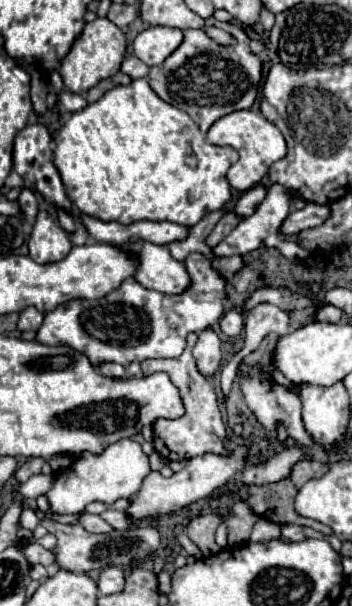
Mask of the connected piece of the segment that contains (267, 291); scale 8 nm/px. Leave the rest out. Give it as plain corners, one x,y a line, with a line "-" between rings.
263,287
263,289
257,289
253,293
253,297
247,299
245,309
253,309
257,303
263,303
263,301
277,305
283,311
293,311
293,309
301,309
301,307
309,307
311,305
311,299
305,297
305,295
295,295
295,293
287,291
287,289

